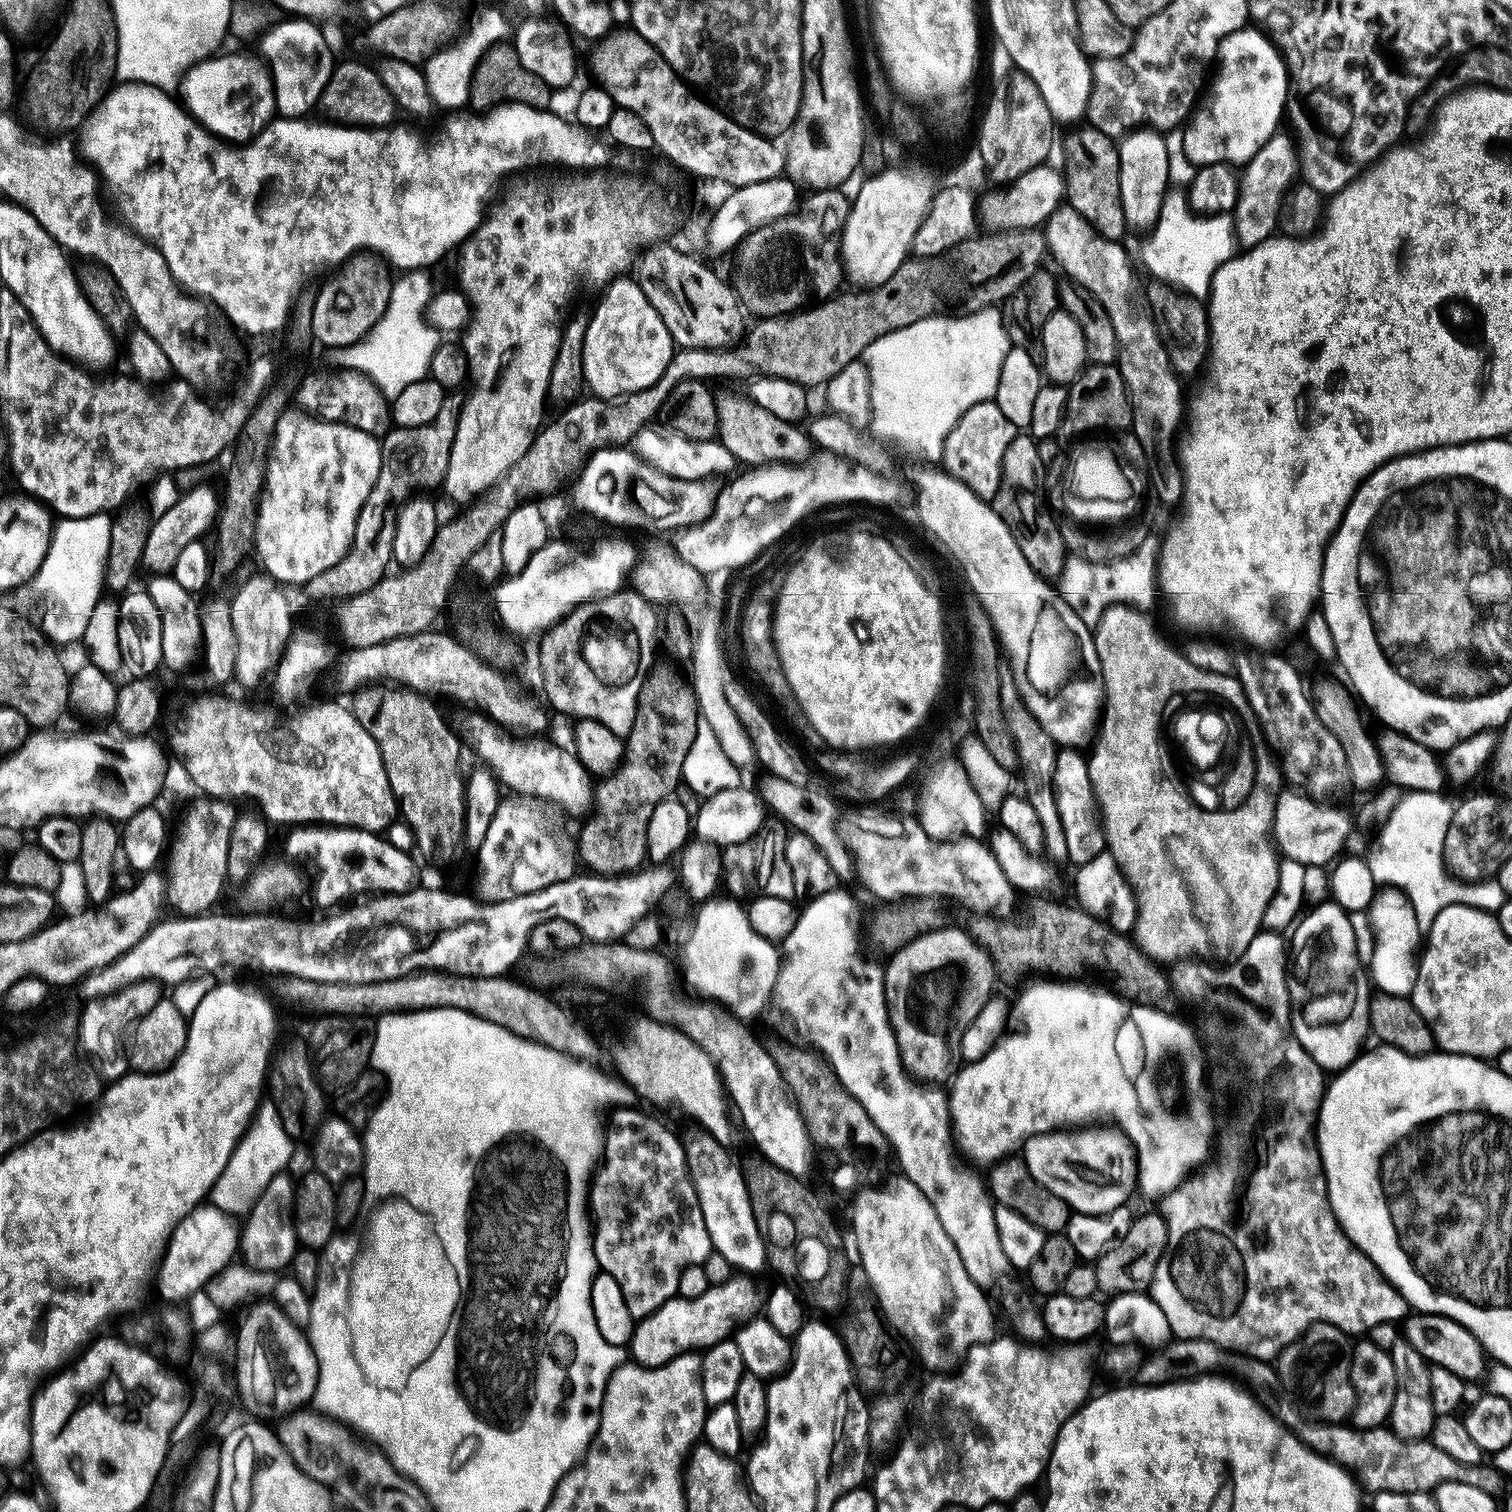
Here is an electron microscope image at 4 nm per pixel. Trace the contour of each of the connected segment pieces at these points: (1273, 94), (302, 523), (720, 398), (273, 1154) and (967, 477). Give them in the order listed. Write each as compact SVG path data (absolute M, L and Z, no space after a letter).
M1256 26L1234 30L1234 34L1230 34L1220 44L1218 63L1215 65L1206 99L1183 125L1188 160L1197 166L1247 164L1281 127L1280 119L1288 104L1288 92L1290 93L1288 63L1284 61L1284 55L1271 36Z
M287 410L281 413L278 418L276 432L272 436L271 451L267 455L263 491L259 497L259 504L256 505L255 555L260 555L260 560L264 563L263 571L284 586L289 586L288 584L297 584L297 586L307 584L310 578L314 578L314 574L329 568L329 562L335 561L338 554L348 551L356 533L356 519L374 486L374 482L378 482L378 470L382 466L380 440L373 433L363 432L363 430L356 428L355 425L349 422L337 422L332 418L321 418L319 415L309 414L304 410L299 411Z
M740 392L715 393L718 440L726 446L726 450L730 450L733 461L740 463L741 460L744 464L756 464L755 466L780 466L785 462L807 461L809 437L801 429L800 433L795 423L774 418L770 410L760 408L751 396Z
M261 1103L252 1121L248 1123L248 1129L244 1131L244 1137L236 1143L236 1149L230 1154L226 1170L222 1170L218 1182L214 1182L211 1199L216 1202L238 1200L242 1196L242 1188L259 1193L274 1177L281 1175L288 1168L293 1151L293 1138L286 1132L286 1126L282 1126L282 1118L275 1104Z
M995 399L986 402L978 402L958 418L954 430L944 443L944 455L942 457L943 471L949 472L958 482L962 482L978 498L991 502L998 494L998 486L1002 482L1002 460L1006 458L1006 446L1017 436L1018 430L998 410Z

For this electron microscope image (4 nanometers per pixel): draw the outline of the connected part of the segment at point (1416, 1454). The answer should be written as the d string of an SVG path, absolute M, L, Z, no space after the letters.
M1313 1420L1306 1422L1296 1430L1300 1441L1312 1451L1353 1470L1361 1487L1365 1491L1370 1490L1369 1493L1431 1493L1442 1482L1463 1482L1495 1496L1501 1493L1502 1474L1493 1465L1486 1462L1460 1463L1438 1450L1430 1440L1403 1440L1384 1426L1362 1429L1348 1424L1326 1424Z

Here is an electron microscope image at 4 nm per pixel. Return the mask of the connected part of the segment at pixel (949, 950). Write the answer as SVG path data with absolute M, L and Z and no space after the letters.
M945 926L933 932L922 934L918 938L914 938L907 946L897 950L889 960L892 961L886 964L884 968L884 1001L888 1007L888 1021L890 1022L892 1033L898 1044L898 1050L900 1051L900 1057L904 1063L904 1068L914 1080L919 1080L933 1086L943 1085L945 1082L951 1081L954 1076L954 1067L952 1068L952 1063L958 1060L958 1052L954 1047L954 1041L965 1028L971 1026L971 1023L974 1022L978 1014L981 1013L982 1008L986 1006L988 1000L994 996L992 987L995 986L996 980L998 981L996 967L992 964L992 959L988 951L986 951L981 944L976 943L976 941L968 935L967 931L960 929L959 932L958 929L951 928L951 926Z

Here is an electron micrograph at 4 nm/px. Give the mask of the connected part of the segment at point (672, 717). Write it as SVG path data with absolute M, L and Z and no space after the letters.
M657 667L655 671L649 675L644 682L644 688L640 692L640 699L636 705L636 717L634 718L634 726L630 730L630 734L624 740L624 758L620 762L619 768L615 772L611 772L608 776L603 777L595 785L594 788L594 812L596 820L592 820L580 832L580 856L578 852L578 860L585 864L587 871L592 874L632 874L637 871L645 863L648 847L646 846L646 826L650 826L650 814L654 814L654 806L658 806L658 802L669 799L673 795L674 789L681 783L682 773L684 770L684 758L690 750L690 742L694 742L694 734L696 733L696 725L698 723L698 711L695 694L692 685L687 679L684 680L678 676L675 679L668 678L668 672L664 668Z

